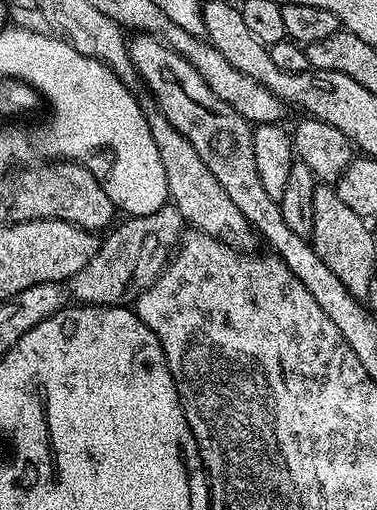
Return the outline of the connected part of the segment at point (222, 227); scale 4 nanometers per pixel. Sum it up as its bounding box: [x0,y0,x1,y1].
[145,106,259,253]

